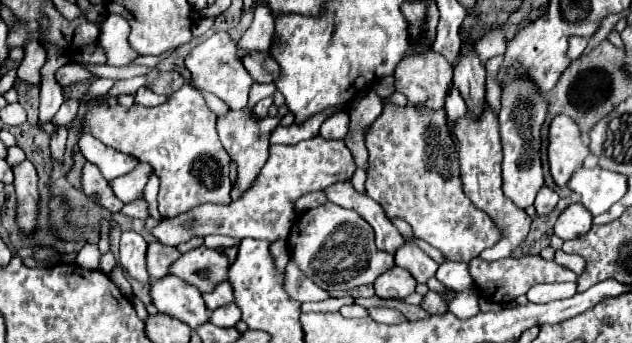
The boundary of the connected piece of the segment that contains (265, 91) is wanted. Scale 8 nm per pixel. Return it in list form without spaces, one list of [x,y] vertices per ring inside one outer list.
[[[253,83],[251,85],[251,95],[249,95],[249,103],[247,103],[247,107],[249,107],[249,113],[259,120],[258,116],[253,113],[253,107],[263,99],[263,97],[269,97],[269,95],[273,95],[273,91],[275,91],[275,85],[273,83]]]

